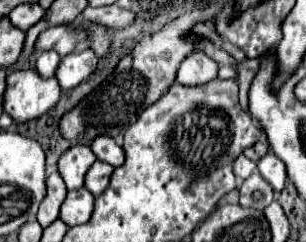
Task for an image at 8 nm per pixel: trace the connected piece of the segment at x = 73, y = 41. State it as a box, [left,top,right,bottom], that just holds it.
[34,26,84,56]

